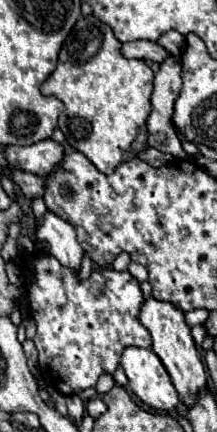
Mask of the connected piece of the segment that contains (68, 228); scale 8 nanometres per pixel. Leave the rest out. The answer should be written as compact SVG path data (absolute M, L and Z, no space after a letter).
M47 213L41 227L35 231L35 241L41 241L49 255L59 259L61 265L69 267L71 271L81 269L81 259L85 251L81 249L73 225L57 217L55 213Z

